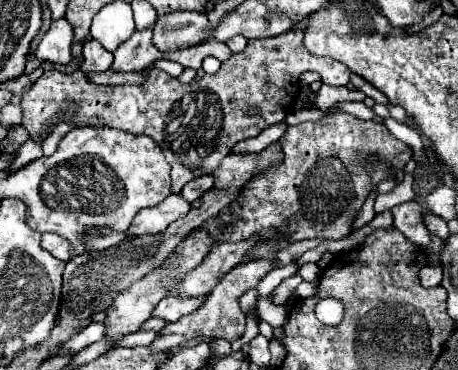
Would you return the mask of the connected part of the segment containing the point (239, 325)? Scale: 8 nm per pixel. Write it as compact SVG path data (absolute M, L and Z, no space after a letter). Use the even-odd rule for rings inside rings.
M256 259L252 263L242 263L242 265L234 267L230 273L226 273L222 277L222 281L206 297L206 303L200 309L196 309L190 315L180 317L176 323L166 325L150 347L156 349L156 351L168 351L168 349L178 349L184 341L190 341L190 339L216 339L216 337L222 337L222 339L234 343L236 339L240 339L244 335L244 329L246 329L246 315L242 313L242 309L238 305L238 299L248 289L256 287L266 277L266 273L274 267L276 267L276 263L268 261L268 259Z

